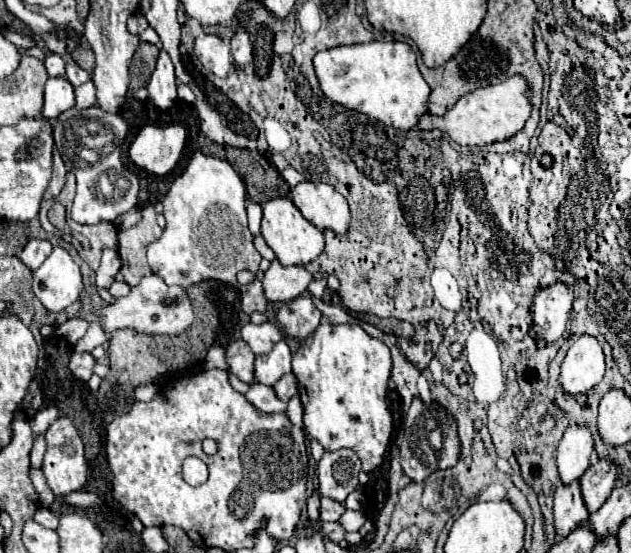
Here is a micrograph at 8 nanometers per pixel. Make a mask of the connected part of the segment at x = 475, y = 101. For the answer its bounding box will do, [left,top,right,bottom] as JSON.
[418,75,532,147]

